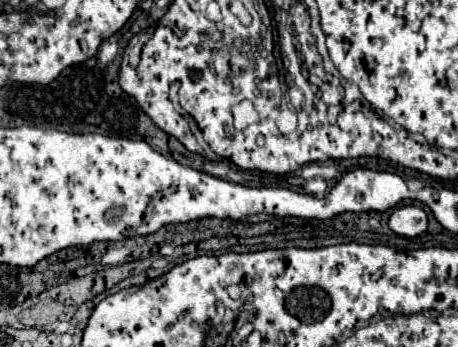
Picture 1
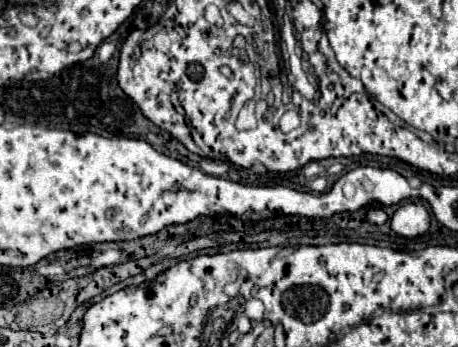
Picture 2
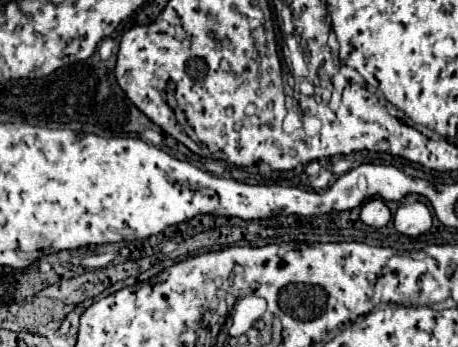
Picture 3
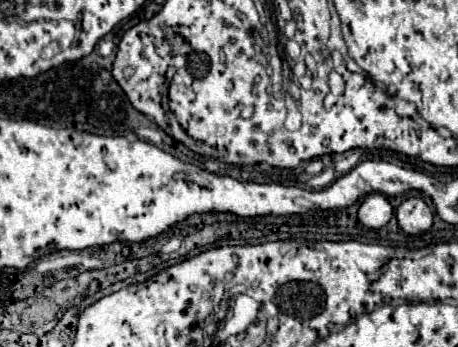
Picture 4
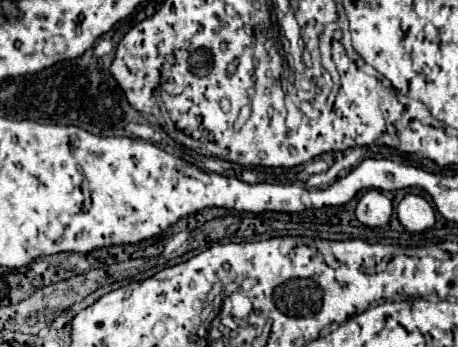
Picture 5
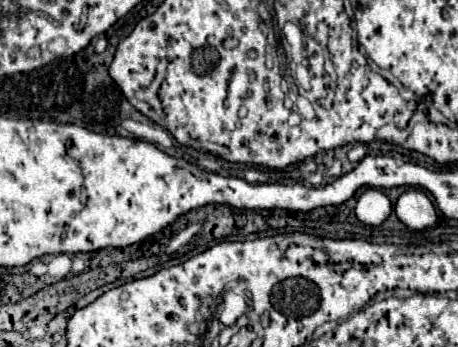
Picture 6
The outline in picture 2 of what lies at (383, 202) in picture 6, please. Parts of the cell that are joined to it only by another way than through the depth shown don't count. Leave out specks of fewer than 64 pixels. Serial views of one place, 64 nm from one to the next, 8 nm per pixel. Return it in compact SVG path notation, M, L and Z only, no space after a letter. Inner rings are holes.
M370 206L370 208L366 210L366 220L380 226L380 224L384 224L384 222L388 220L388 214L386 214L380 206Z

